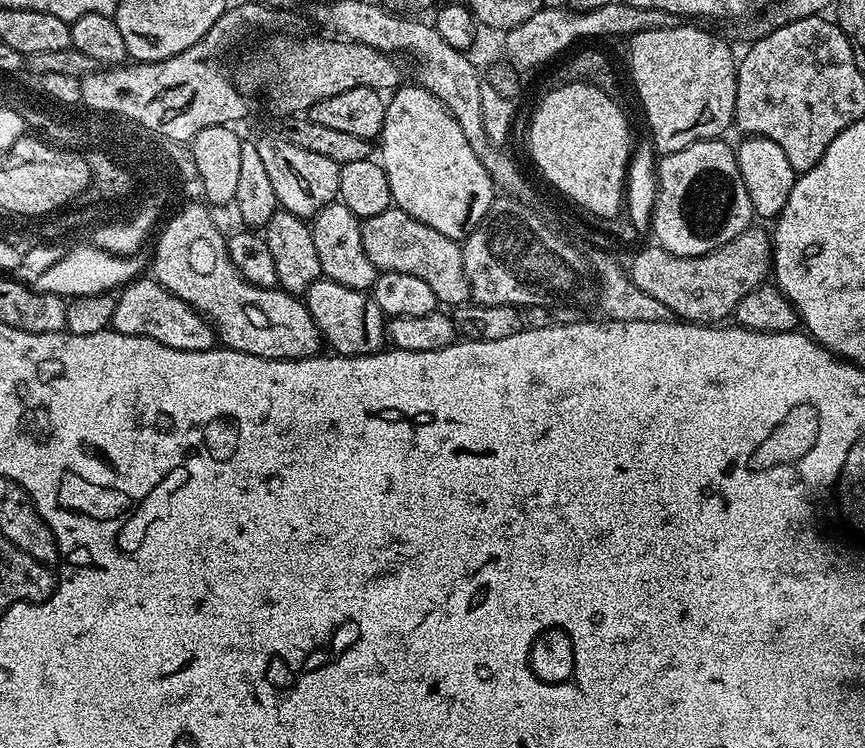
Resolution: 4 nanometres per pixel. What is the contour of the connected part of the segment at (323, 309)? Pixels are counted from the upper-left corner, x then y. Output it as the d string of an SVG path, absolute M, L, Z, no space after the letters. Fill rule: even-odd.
M321 278L309 286L306 303L314 322L320 330L323 341L332 346L331 351L341 356L373 356L381 351L386 344L386 317L368 292L359 292L350 286L342 286L338 282Z

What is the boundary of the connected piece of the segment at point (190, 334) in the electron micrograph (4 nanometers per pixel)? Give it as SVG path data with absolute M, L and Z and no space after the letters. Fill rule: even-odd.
M133 279L119 289L111 331L131 336L145 336L171 348L191 352L205 352L217 347L218 333L207 316L197 312L173 292L166 291L155 279L144 279Z

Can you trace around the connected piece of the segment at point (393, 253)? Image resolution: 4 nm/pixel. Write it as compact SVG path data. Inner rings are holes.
M395 206L382 210L382 214L374 214L366 218L362 221L360 229L362 230L362 250L366 250L366 258L374 262L377 270L414 274L414 278L422 278L422 282L426 282L426 286L434 290L436 299L441 305L464 306L469 303L468 279L462 266L462 248L457 241L446 238L446 234L438 234L438 230L430 230L430 226L418 222L413 216Z

